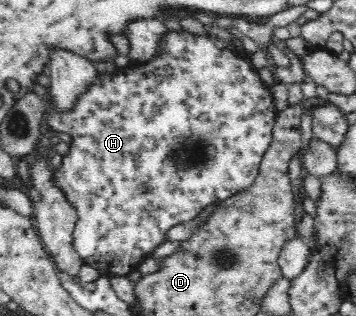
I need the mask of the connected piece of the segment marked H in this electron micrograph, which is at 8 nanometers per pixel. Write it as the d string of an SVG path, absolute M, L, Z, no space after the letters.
M168 33L168 39L162 43L162 53L154 57L154 61L142 67L120 69L116 75L104 74L96 77L96 81L82 93L74 105L74 110L69 113L58 114L53 107L53 101L46 97L47 112L44 119L45 129L51 132L69 133L71 142L69 152L62 157L62 163L55 169L52 182L64 192L66 200L78 210L78 221L73 231L73 246L82 262L90 267L100 269L104 277L127 276L137 270L138 265L155 253L156 247L166 241L166 233L174 225L186 224L202 213L208 205L222 201L236 195L239 191L248 189L256 179L264 153L272 141L273 127L276 125L278 109L275 106L269 87L262 84L258 70L251 64L250 54L233 53L217 37L196 37L192 33Z

